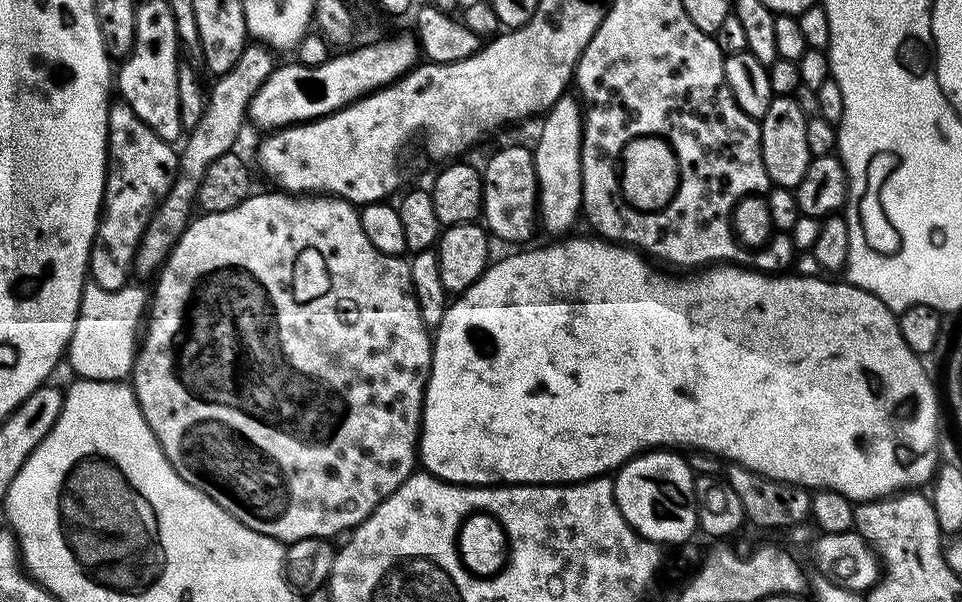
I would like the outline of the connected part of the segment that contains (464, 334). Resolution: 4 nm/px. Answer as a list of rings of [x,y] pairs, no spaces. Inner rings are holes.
[[[603,238],[592,240],[561,239],[561,244],[552,244],[549,248],[532,248],[529,252],[516,250],[513,256],[505,260],[489,263],[484,270],[484,275],[468,287],[465,292],[459,293],[456,300],[447,305],[444,317],[440,319],[434,332],[432,346],[432,373],[428,375],[428,387],[424,389],[424,414],[420,430],[418,445],[418,460],[423,471],[444,480],[447,484],[467,484],[469,486],[511,486],[514,484],[578,484],[586,480],[595,480],[605,474],[615,473],[633,456],[641,455],[649,450],[685,450],[684,448],[697,448],[700,452],[713,452],[721,456],[724,462],[741,464],[763,476],[781,480],[787,484],[801,484],[809,490],[823,490],[837,492],[853,502],[862,500],[878,500],[881,496],[890,496],[897,492],[915,489],[924,486],[933,479],[938,467],[936,460],[936,427],[940,424],[940,408],[936,405],[936,392],[932,389],[932,380],[924,373],[920,365],[921,357],[906,346],[900,333],[897,317],[874,294],[864,288],[855,288],[854,285],[841,282],[835,284],[832,280],[819,280],[816,276],[784,276],[788,274],[769,274],[763,270],[753,270],[748,266],[737,266],[731,262],[705,267],[695,274],[680,274],[667,276],[659,272],[647,255],[641,254],[634,248],[613,244]]]

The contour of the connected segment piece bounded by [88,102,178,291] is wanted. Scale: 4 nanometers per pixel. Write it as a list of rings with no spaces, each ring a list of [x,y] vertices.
[[[113,103],[108,109],[108,173],[104,179],[104,203],[92,253],[88,255],[90,280],[106,291],[117,291],[129,283],[142,234],[176,177],[178,152],[162,139],[129,104]]]

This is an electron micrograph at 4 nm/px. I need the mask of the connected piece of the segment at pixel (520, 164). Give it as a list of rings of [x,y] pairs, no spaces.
[[[500,148],[488,160],[488,165],[483,165],[484,177],[484,206],[482,209],[482,224],[493,237],[505,240],[512,246],[520,246],[523,240],[528,240],[538,232],[538,201],[540,198],[539,182],[536,180],[533,149],[528,148]]]

